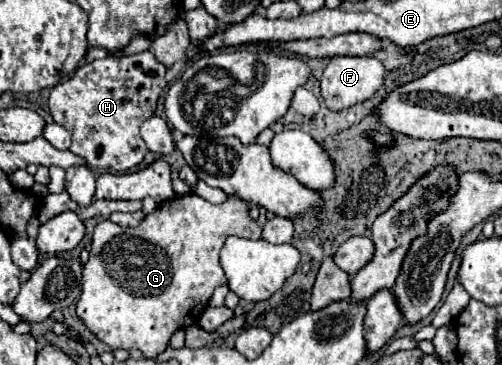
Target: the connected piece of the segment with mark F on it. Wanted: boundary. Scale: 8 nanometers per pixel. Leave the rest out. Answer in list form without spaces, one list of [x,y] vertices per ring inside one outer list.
[[[332,57],[322,73],[322,99],[330,111],[342,111],[370,99],[384,83],[384,67],[376,57]]]

